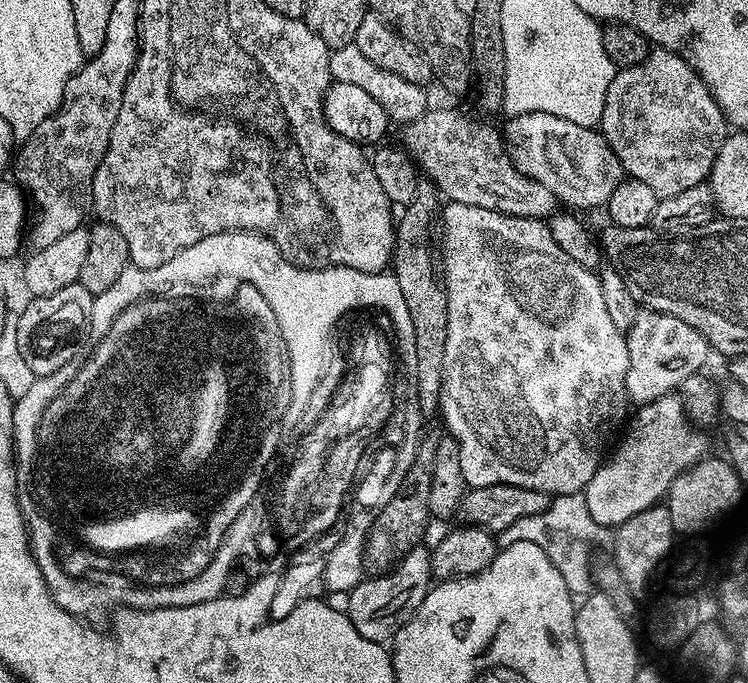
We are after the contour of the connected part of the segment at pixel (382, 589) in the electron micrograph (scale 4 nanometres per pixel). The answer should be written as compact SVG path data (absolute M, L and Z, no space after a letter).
M414 547L387 572L369 575L347 593L346 611L354 630L358 630L362 638L370 638L376 644L391 641L396 631L416 613L418 606L422 606L422 598L426 598L428 589L434 584L431 557L427 547Z

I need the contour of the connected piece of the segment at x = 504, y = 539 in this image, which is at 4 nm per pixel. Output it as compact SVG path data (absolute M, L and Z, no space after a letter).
M583 495L558 496L549 503L542 514L530 514L530 518L518 518L505 532L499 533L501 545L507 546L518 542L534 542L542 550L546 550L546 558L554 562L554 566L562 574L568 589L577 597L583 598L593 591L594 572L588 568L588 547L599 538L601 525L590 518L590 510L586 506Z

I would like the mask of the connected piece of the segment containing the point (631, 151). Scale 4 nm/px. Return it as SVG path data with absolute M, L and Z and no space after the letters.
M653 47L649 51L647 58L642 62L638 62L638 66L621 68L617 71L616 77L610 82L610 90L606 90L606 106L602 106L602 118L598 130L606 138L610 150L614 150L618 162L622 162L625 173L633 180L646 182L646 186L650 186L650 190L654 190L654 194L659 198L670 194L682 194L682 190L690 190L690 186L698 186L707 181L714 166L714 158L718 158L718 150L722 150L722 142L726 142L730 125L724 116L724 111L720 109L718 102L710 94L706 82L702 82L699 74L678 54L674 54L665 48Z

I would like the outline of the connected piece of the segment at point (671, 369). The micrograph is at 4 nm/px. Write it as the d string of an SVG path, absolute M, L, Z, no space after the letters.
M641 307L626 334L628 365L626 366L626 390L633 405L649 404L660 396L672 394L690 374L701 371L708 360L710 345L703 334L674 318L670 314Z

